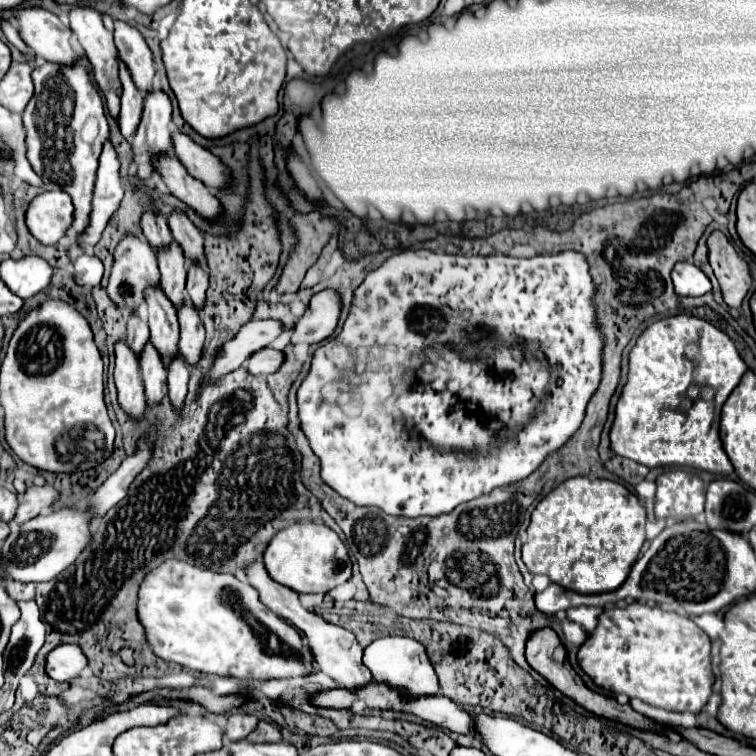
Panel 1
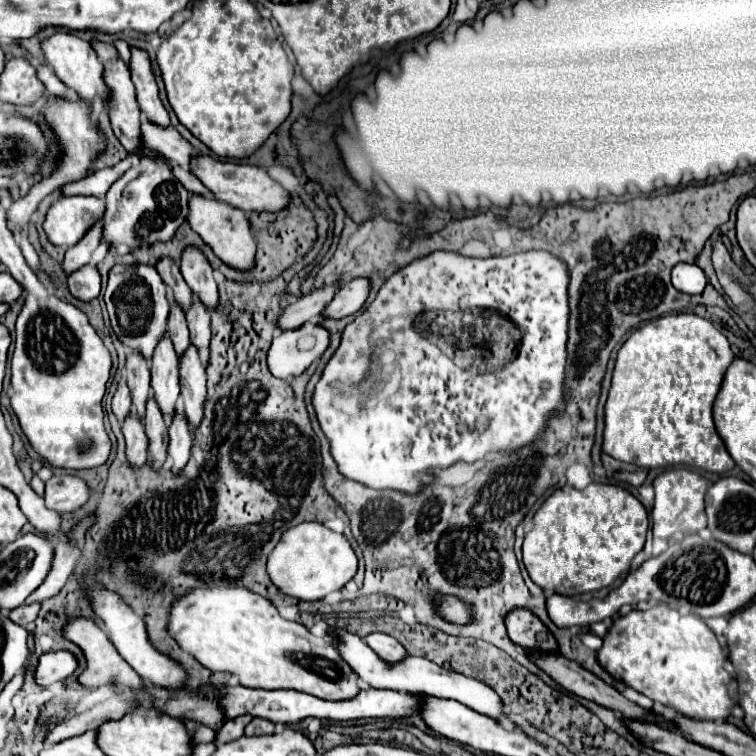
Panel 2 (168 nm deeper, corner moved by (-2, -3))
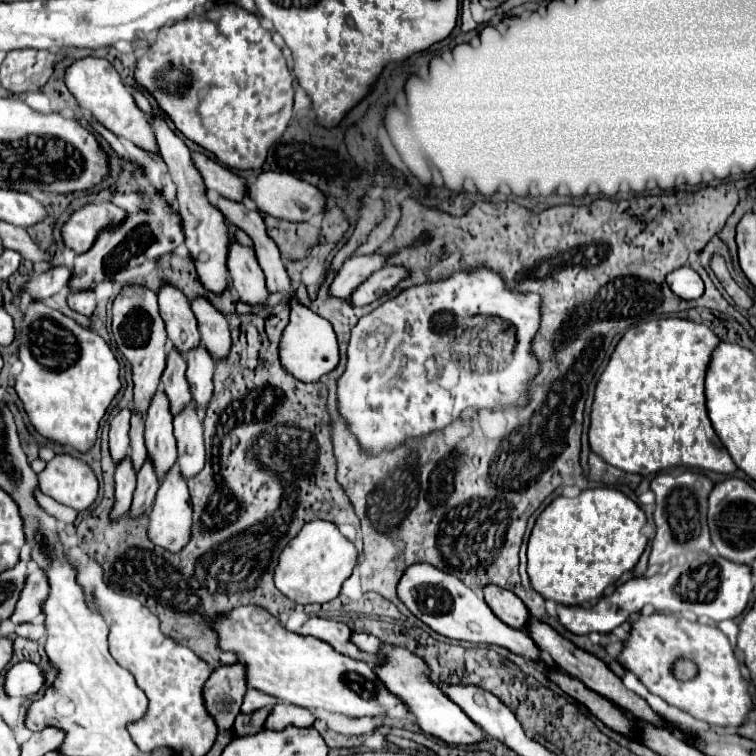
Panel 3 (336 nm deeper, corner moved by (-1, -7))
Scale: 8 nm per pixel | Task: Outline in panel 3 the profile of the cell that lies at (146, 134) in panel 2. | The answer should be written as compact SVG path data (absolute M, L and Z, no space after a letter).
M193 154L193 158L195 158L195 166L199 166L199 172L203 174L209 190L215 190L223 198L235 200L235 202L241 202L247 196L245 178L233 174L231 170L227 170L225 166L221 166L219 162L215 162L203 154Z

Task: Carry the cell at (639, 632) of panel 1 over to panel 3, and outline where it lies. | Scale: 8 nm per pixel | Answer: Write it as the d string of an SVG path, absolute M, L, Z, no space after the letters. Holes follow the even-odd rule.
M645 604L638 614L639 620L633 622L631 638L625 642L625 648L617 660L627 670L635 672L637 678L653 694L661 696L667 704L681 708L693 718L713 726L741 726L747 720L747 714L753 704L749 696L749 682L741 676L739 662L731 648L731 645L736 647L737 644L739 623L735 622L735 619L729 619L733 628L727 630L725 626L719 626L727 620L717 626L709 626L713 623L701 620L690 610L683 610L679 614L673 614L669 610L659 612L653 604ZM723 633L726 633L728 638ZM679 656L687 656L699 666L699 674L695 680L673 680L669 668L673 666L673 658Z

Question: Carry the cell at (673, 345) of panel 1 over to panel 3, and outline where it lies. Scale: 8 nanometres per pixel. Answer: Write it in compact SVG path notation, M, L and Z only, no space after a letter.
M657 318L629 328L615 346L609 364L595 386L595 400L589 424L591 450L607 464L641 476L645 474L641 470L653 474L673 466L689 466L721 474L735 472L737 466L733 464L727 448L715 434L705 410L703 390L707 362L711 356L711 348L715 348L719 342L721 340L705 324L695 324L681 318Z

